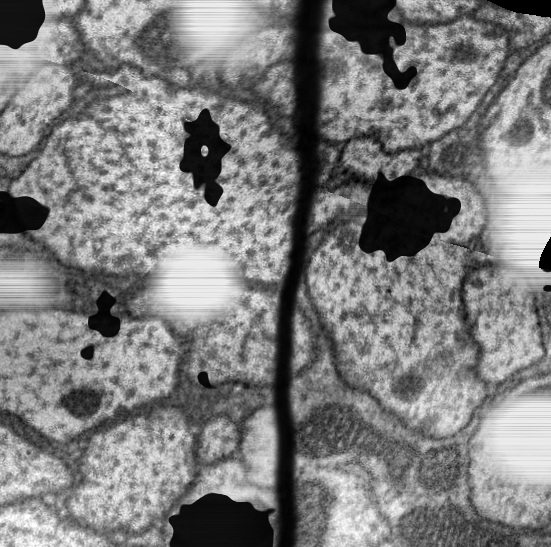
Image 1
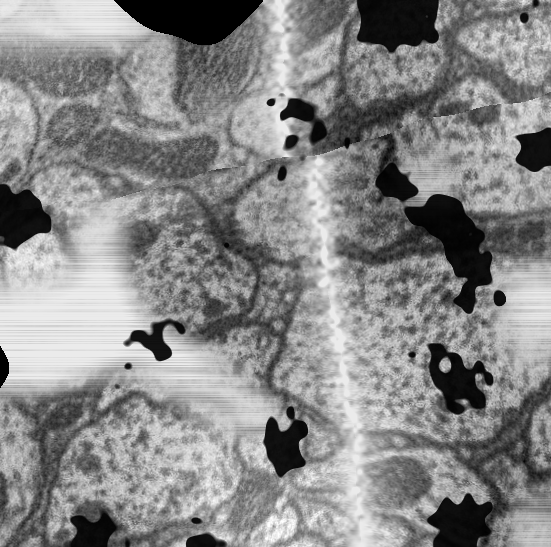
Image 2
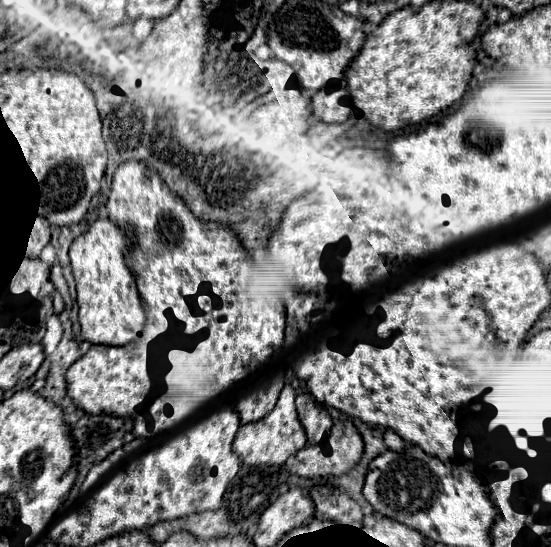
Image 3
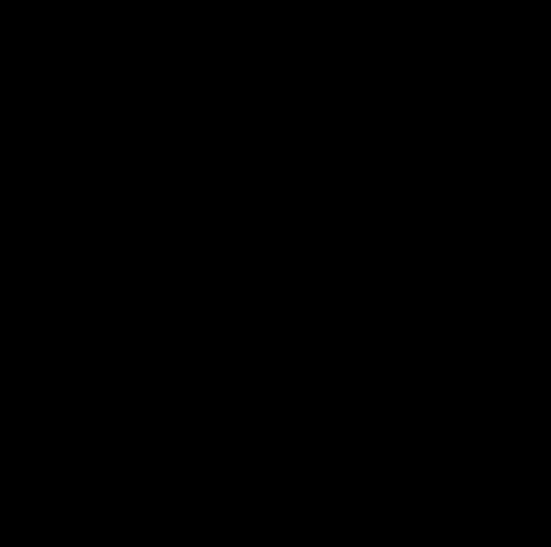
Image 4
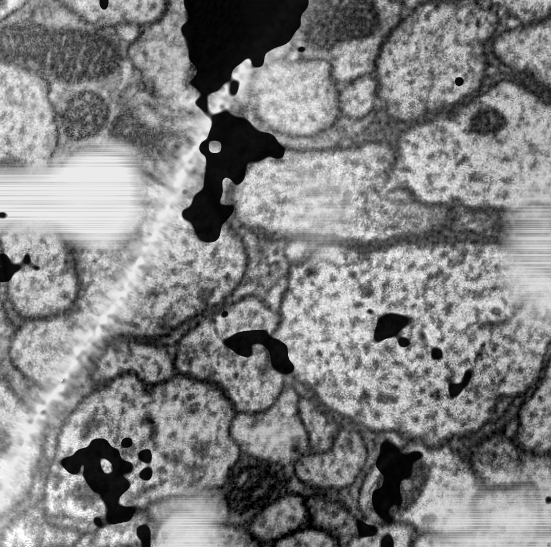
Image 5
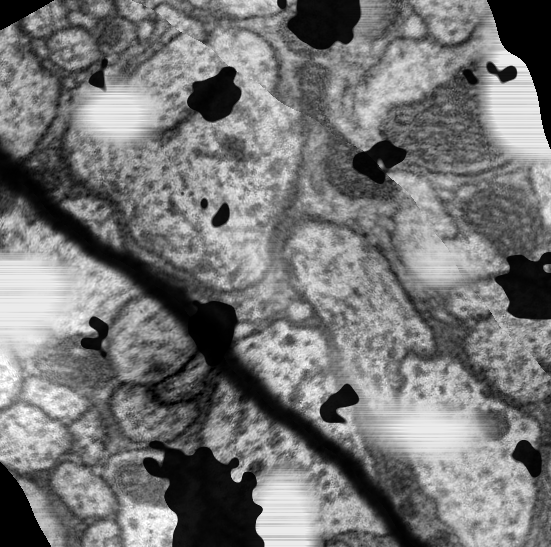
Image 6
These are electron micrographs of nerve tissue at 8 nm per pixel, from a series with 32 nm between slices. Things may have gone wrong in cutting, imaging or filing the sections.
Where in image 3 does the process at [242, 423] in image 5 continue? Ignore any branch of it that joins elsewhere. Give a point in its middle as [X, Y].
[277, 436]

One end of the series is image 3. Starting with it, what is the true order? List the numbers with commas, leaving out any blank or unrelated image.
3, 1, 5, 6, 2

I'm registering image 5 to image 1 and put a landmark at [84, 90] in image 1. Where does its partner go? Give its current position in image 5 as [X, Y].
[513, 425]

